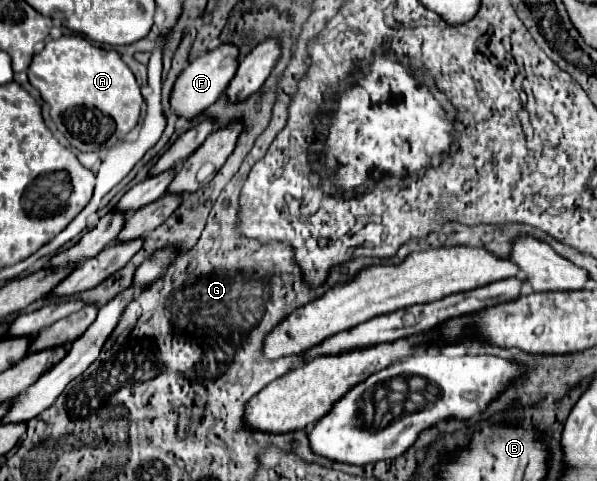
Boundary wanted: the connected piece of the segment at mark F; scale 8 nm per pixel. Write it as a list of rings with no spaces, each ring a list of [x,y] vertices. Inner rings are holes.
[[[221,44],[215,50],[189,62],[189,66],[177,78],[173,92],[171,92],[171,106],[175,108],[175,112],[187,118],[193,118],[205,112],[227,90],[229,82],[233,80],[237,72],[237,66],[239,66],[239,48],[233,44]]]

